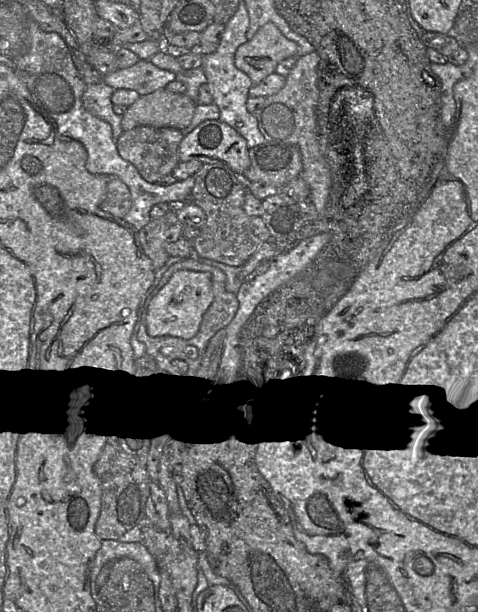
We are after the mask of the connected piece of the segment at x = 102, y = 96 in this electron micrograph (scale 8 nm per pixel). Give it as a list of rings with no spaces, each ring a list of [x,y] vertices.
[[[103,79],[87,84],[82,96],[82,103],[88,112],[111,125],[113,138],[117,140],[123,129],[121,127],[122,116],[113,111],[114,104],[111,102],[111,95],[114,91],[115,89],[106,85]]]

